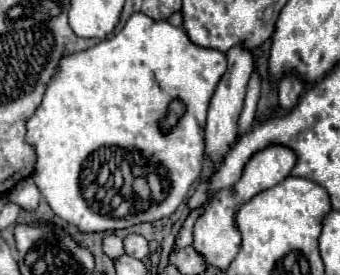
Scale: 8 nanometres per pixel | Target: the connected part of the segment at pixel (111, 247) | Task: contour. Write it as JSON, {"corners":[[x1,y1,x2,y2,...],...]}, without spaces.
{"corners":[[108,235,104,237,104,253,112,259,118,259,124,255,124,247,122,247,122,239,116,235]]}

